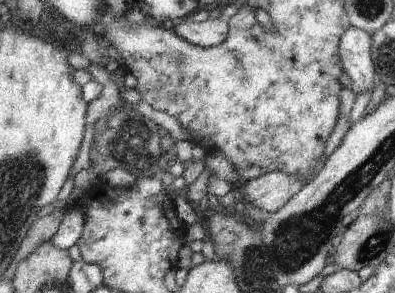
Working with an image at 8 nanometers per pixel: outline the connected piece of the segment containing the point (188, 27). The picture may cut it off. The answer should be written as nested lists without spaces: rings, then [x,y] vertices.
[[[222,16],[201,22],[183,18],[183,22],[179,22],[172,31],[195,46],[214,47],[228,37],[228,20]]]

